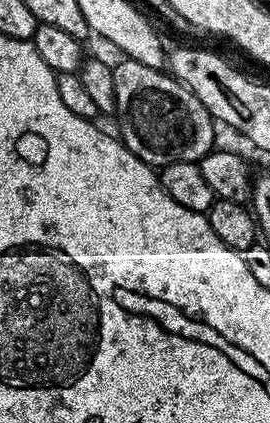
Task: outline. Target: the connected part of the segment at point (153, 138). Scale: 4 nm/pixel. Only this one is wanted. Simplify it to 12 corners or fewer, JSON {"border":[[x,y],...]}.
{"border":[[122,58],[115,118],[154,169],[200,163],[215,120],[164,70]]}

